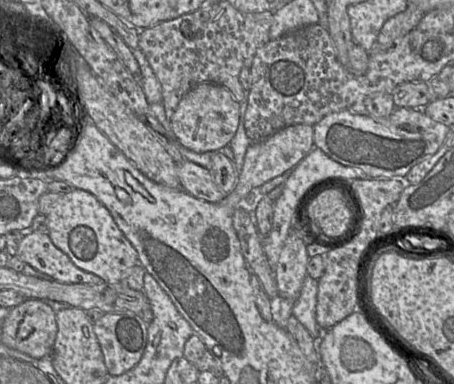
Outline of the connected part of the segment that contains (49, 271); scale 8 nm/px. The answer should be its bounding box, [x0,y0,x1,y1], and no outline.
[17,232,101,284]

